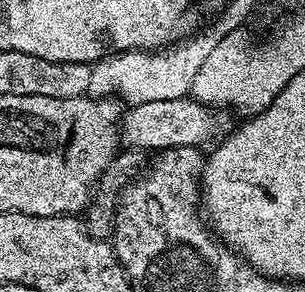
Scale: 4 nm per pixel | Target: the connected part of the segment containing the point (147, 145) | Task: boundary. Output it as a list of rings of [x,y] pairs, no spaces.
[[[190,96],[181,99],[161,99],[154,103],[130,106],[119,122],[119,135],[122,144],[129,149],[160,151],[171,146],[207,147],[231,132],[233,120],[231,121],[230,116],[232,114],[226,108],[211,108]]]

